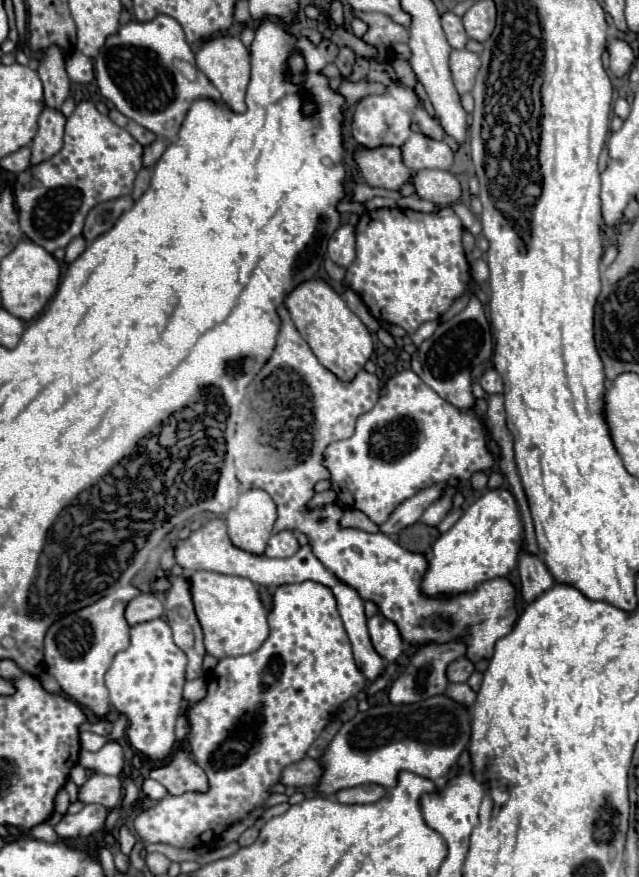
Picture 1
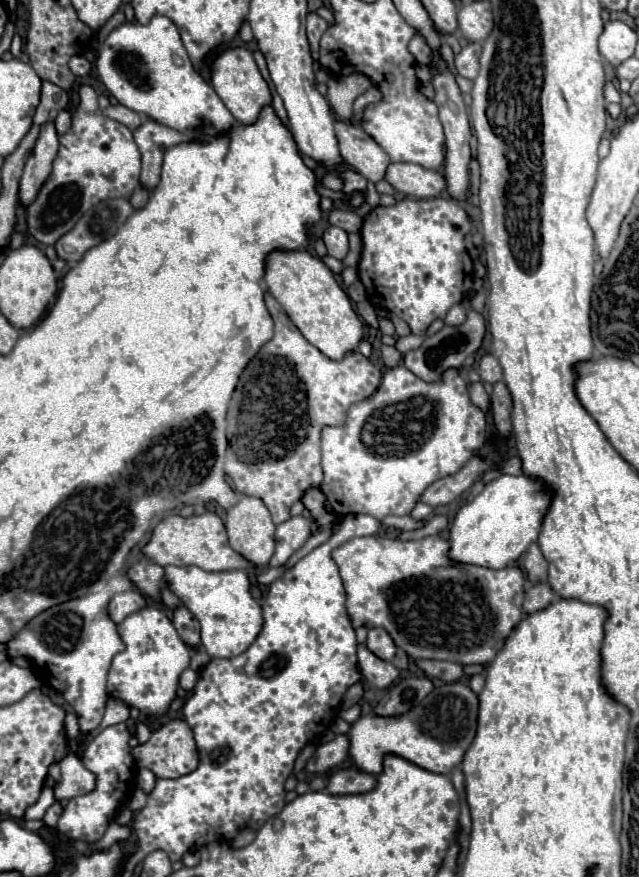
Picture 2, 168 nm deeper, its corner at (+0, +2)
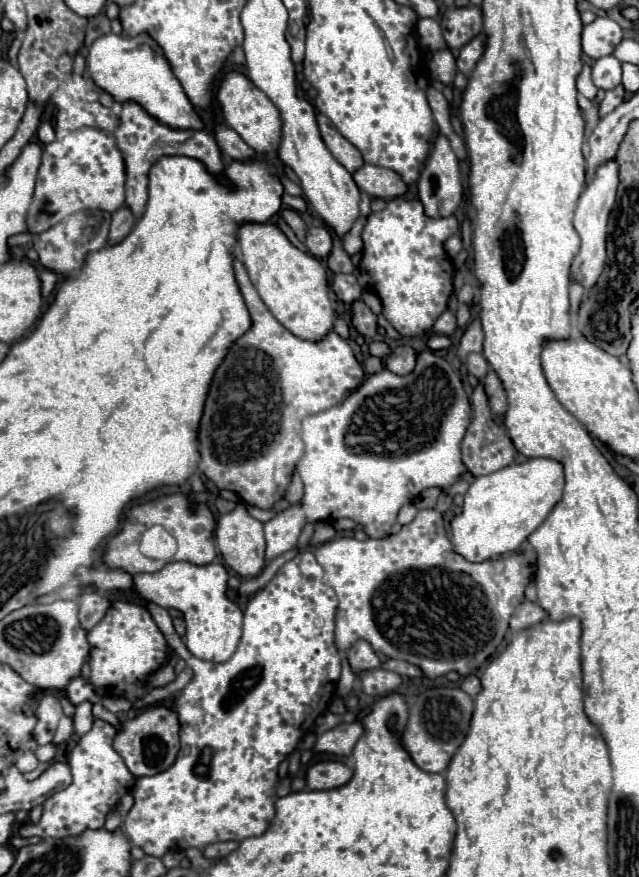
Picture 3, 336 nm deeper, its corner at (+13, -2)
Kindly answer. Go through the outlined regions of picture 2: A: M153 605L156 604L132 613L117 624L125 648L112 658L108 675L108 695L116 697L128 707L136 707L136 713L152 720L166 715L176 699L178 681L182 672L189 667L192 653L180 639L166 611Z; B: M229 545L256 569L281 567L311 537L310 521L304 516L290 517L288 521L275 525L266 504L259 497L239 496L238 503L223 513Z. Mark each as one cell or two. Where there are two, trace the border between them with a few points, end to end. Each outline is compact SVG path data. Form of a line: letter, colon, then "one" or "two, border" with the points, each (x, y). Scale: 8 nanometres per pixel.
A: one
B: two, border (277, 525), (274, 530), (274, 552), (268, 564)

